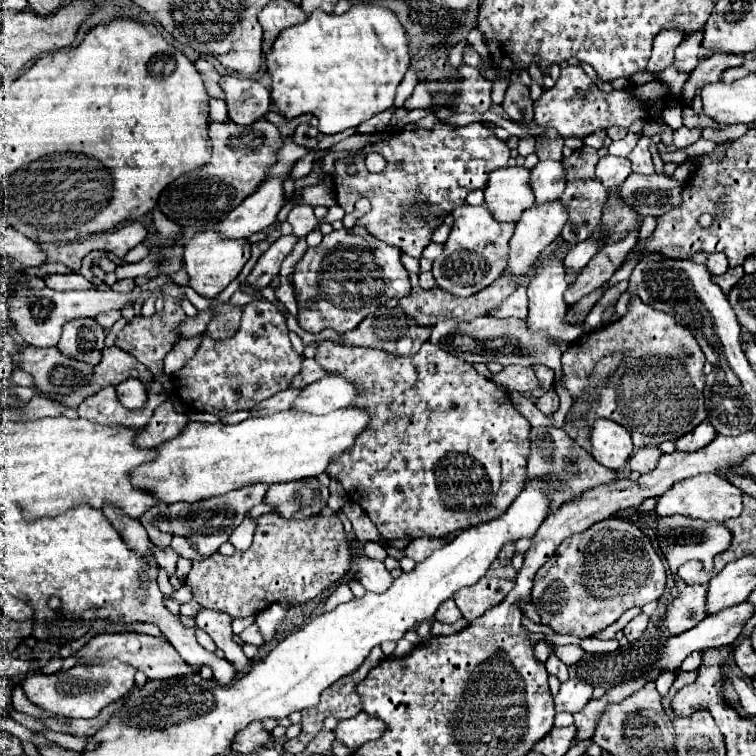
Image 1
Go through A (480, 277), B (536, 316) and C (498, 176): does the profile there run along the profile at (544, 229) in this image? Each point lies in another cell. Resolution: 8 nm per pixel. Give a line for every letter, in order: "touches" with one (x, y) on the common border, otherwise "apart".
A: touches (508, 248)
B: touches (544, 249)
C: touches (523, 212)

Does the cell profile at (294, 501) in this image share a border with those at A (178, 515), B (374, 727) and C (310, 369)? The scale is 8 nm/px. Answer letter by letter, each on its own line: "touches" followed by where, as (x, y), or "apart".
A: touches (265, 493)
B: apart
C: apart

